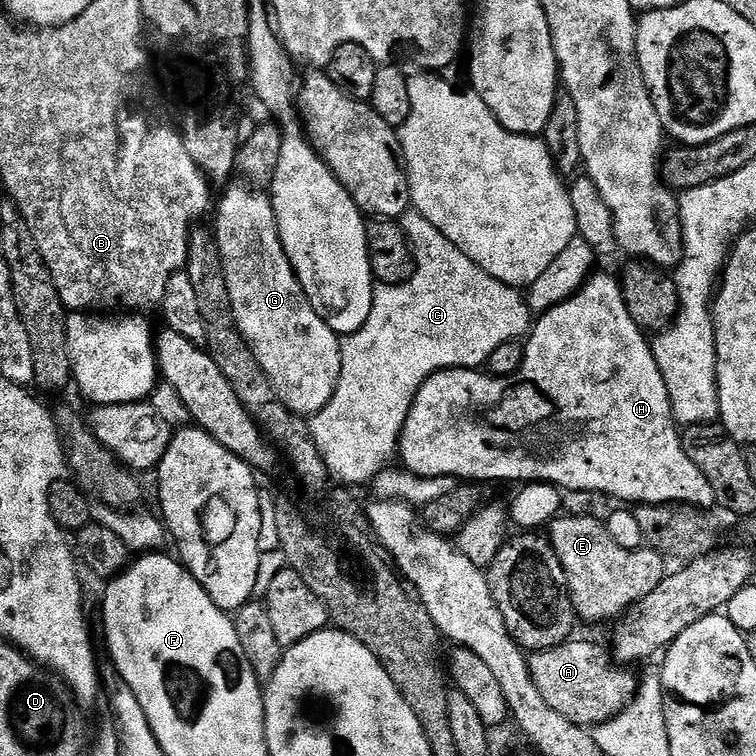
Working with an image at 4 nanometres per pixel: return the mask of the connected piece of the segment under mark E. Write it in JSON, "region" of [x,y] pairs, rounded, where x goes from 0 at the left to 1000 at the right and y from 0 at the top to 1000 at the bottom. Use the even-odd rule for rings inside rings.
{"region":[[[741,680],[724,694],[722,708],[738,733],[738,743],[743,743],[747,759],[751,761],[751,780],[757,786],[757,800],[763,816],[778,825],[794,825],[798,820],[813,821],[841,803],[841,798],[854,786],[865,786],[881,761],[880,737],[860,724],[828,728],[807,712],[800,689],[783,684],[751,683]]]}

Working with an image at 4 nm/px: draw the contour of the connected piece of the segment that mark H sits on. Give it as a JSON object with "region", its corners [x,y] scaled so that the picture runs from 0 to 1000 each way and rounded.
{"region":[[[791,360],[780,364],[757,392],[718,414],[705,427],[696,446],[698,456],[693,460],[693,472],[688,476],[688,493],[684,497],[661,497],[655,503],[651,497],[639,497],[639,491],[623,487],[591,487],[583,492],[575,492],[553,516],[553,521],[548,526],[548,537],[542,537],[542,548],[537,553],[534,567],[529,575],[528,612],[546,628],[562,630],[565,634],[601,630],[608,638],[709,636],[731,640],[739,647],[750,649],[791,649],[808,657],[811,663],[824,664],[831,669],[917,667],[919,672],[943,671],[947,667],[947,655],[934,627],[929,627],[929,622],[923,622],[923,616],[918,616],[918,611],[913,611],[913,606],[907,601],[901,567],[889,550],[886,521],[881,516],[876,489],[870,489],[870,479],[862,467],[858,446],[851,435],[840,429],[839,422],[833,421],[833,411],[824,397],[821,372],[815,365],[812,368],[803,365],[799,360]]]}

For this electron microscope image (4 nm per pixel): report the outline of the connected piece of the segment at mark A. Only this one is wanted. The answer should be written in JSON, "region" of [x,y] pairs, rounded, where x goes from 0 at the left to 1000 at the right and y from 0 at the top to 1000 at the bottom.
{"region":[[[758,844],[747,852],[704,862],[698,868],[698,885],[728,939],[738,939],[743,950],[754,950],[766,963],[782,964],[802,956],[841,921],[843,890],[813,877],[806,858],[783,847]]]}

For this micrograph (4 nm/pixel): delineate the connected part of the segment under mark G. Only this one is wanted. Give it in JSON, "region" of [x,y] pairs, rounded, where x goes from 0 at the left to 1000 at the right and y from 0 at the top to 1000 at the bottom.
{"region":[[[333,246],[310,247],[300,250],[296,257],[300,258],[292,262],[291,271],[290,265],[284,271],[286,299],[283,298],[288,331],[292,332],[294,349],[298,352],[299,380],[304,399],[308,401],[310,421],[336,474],[341,474],[347,489],[357,500],[365,525],[386,546],[403,553],[415,552],[430,540],[447,511],[452,489],[451,446],[437,437],[437,431],[426,426],[421,410],[410,405],[410,394],[405,394],[405,384],[399,384],[392,358],[384,352],[384,341],[378,341],[358,263]]]}

